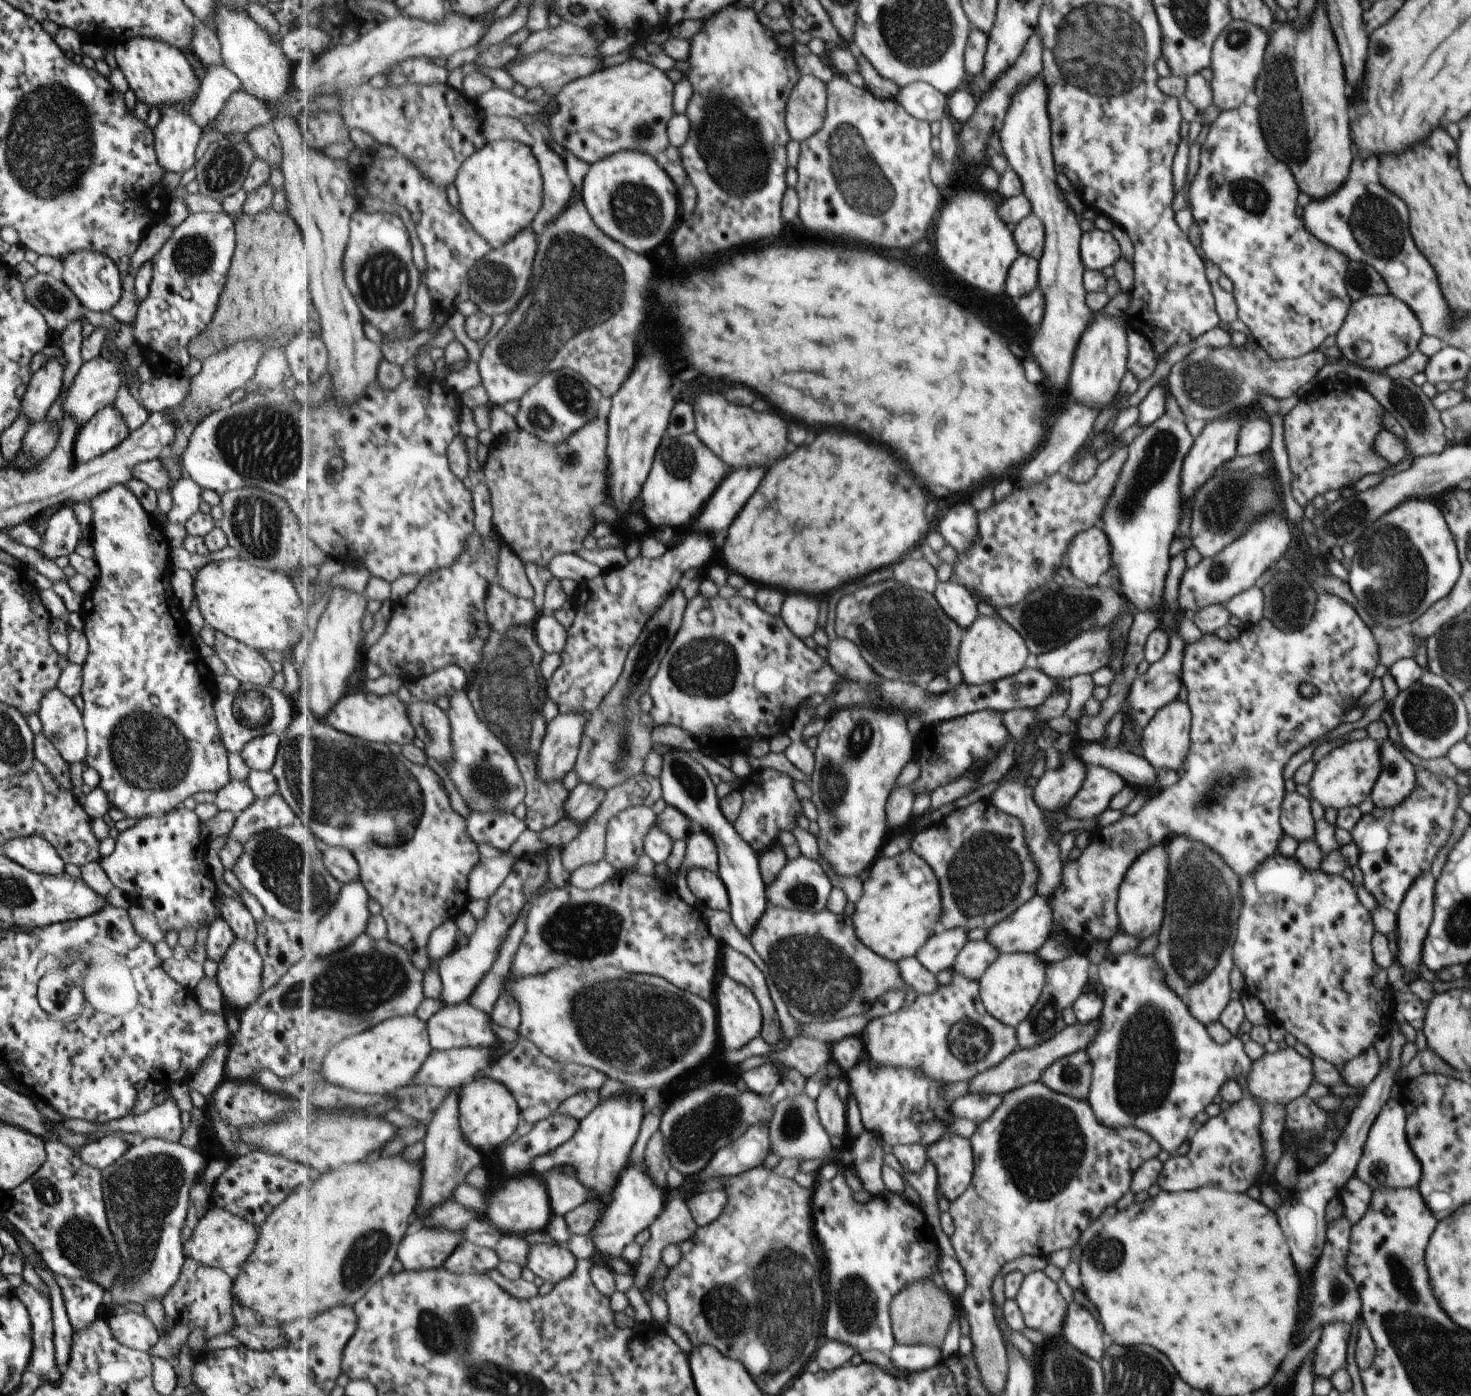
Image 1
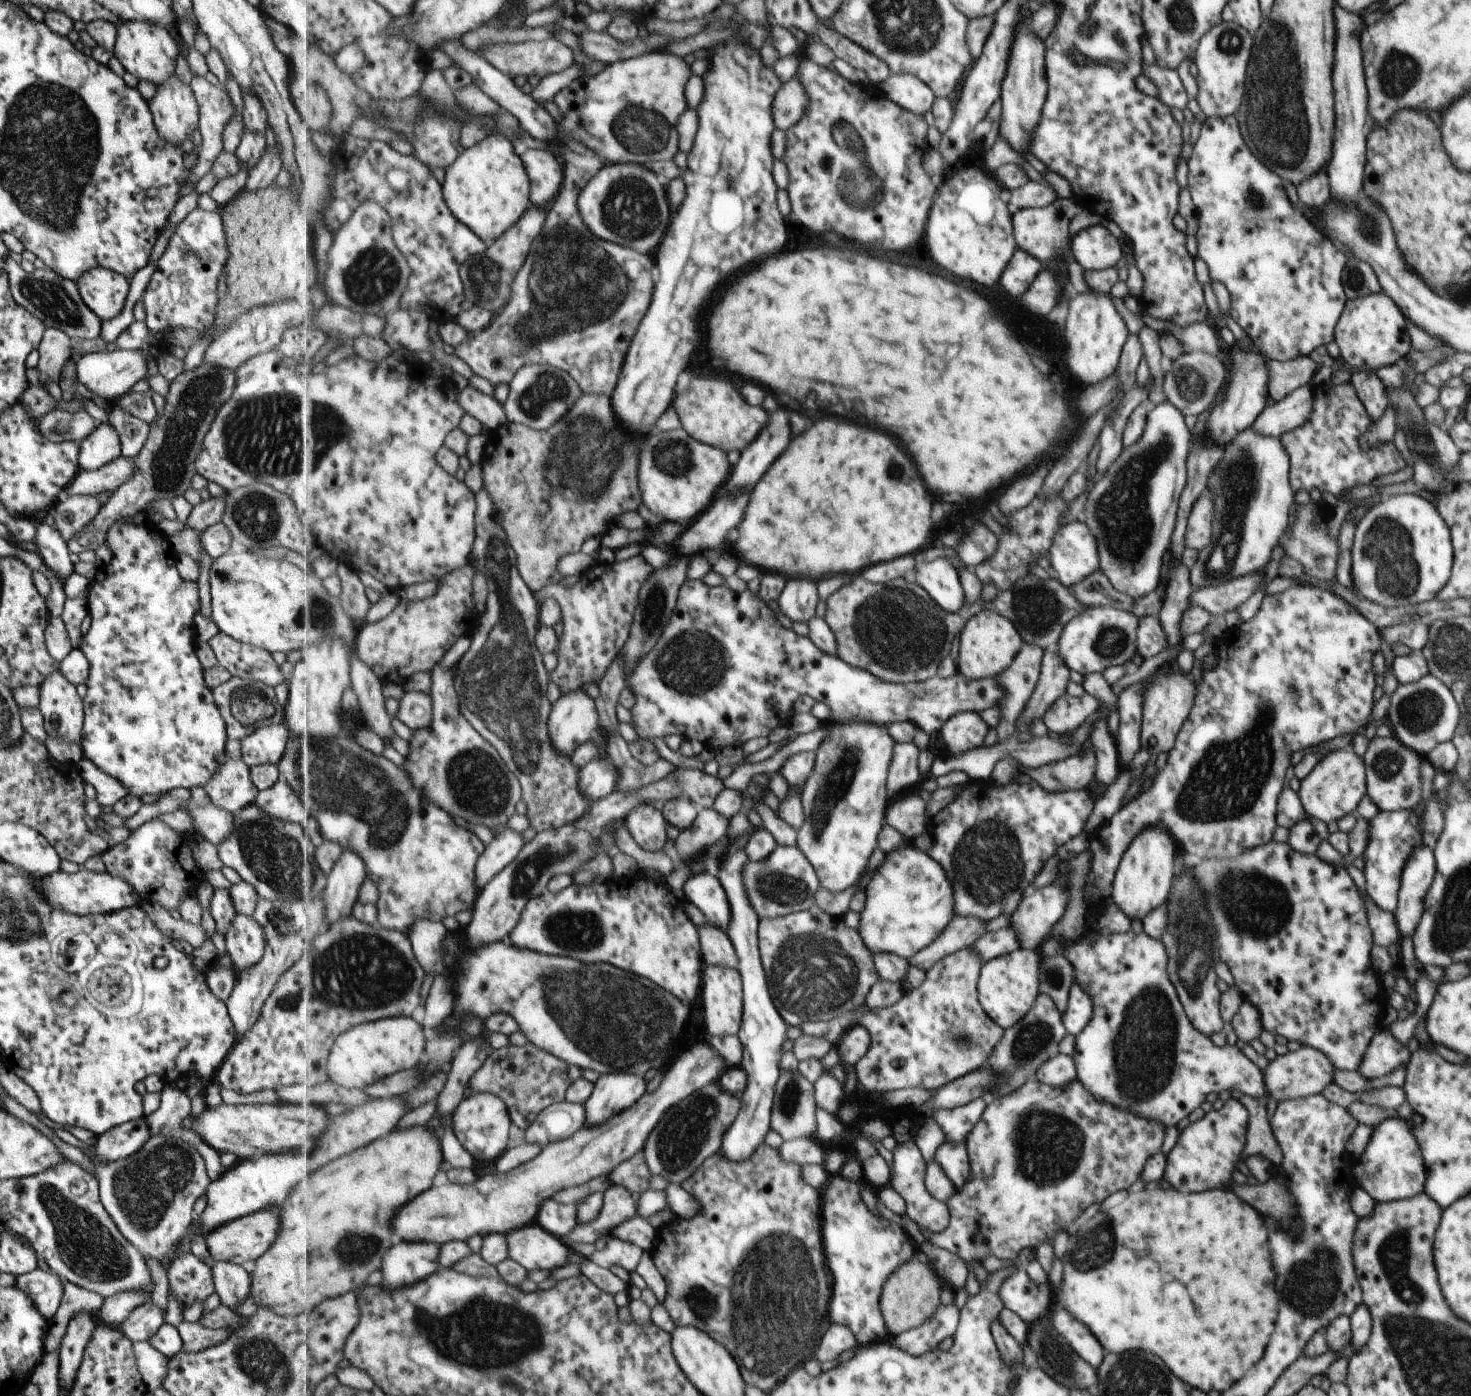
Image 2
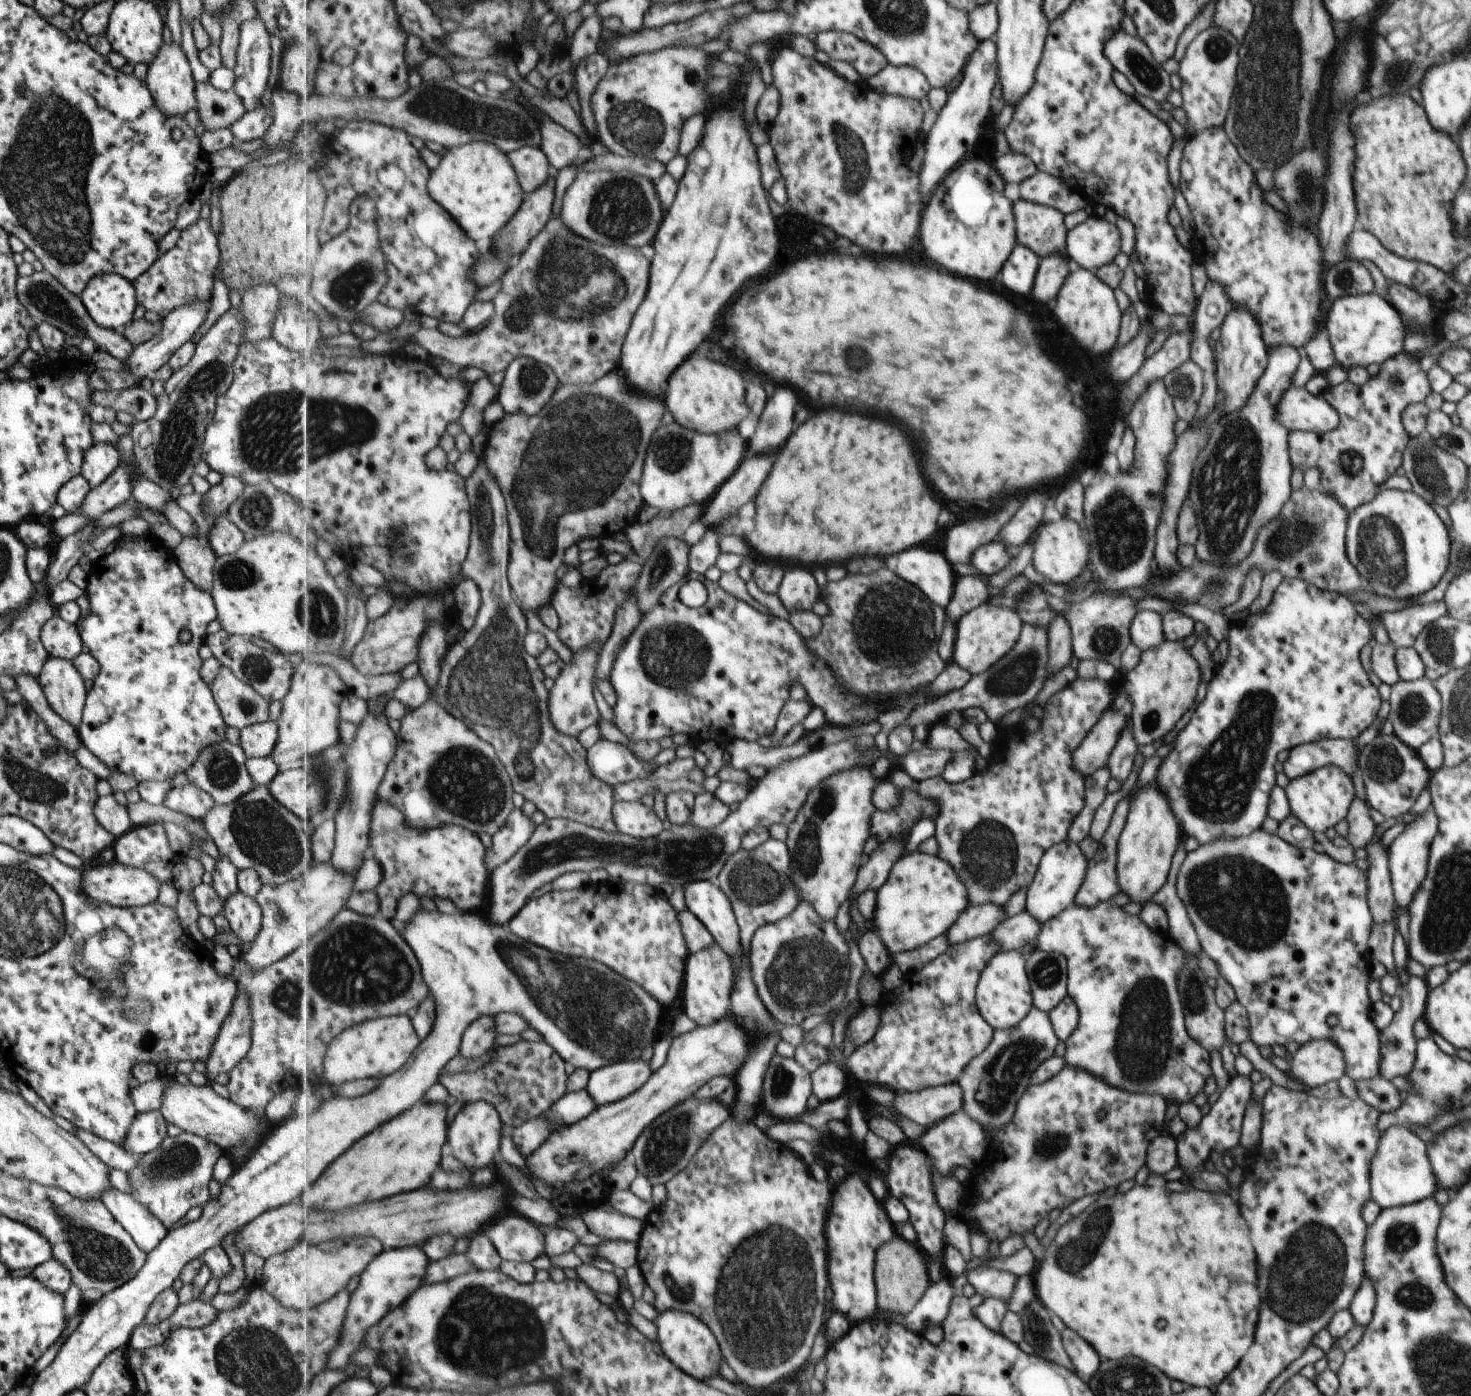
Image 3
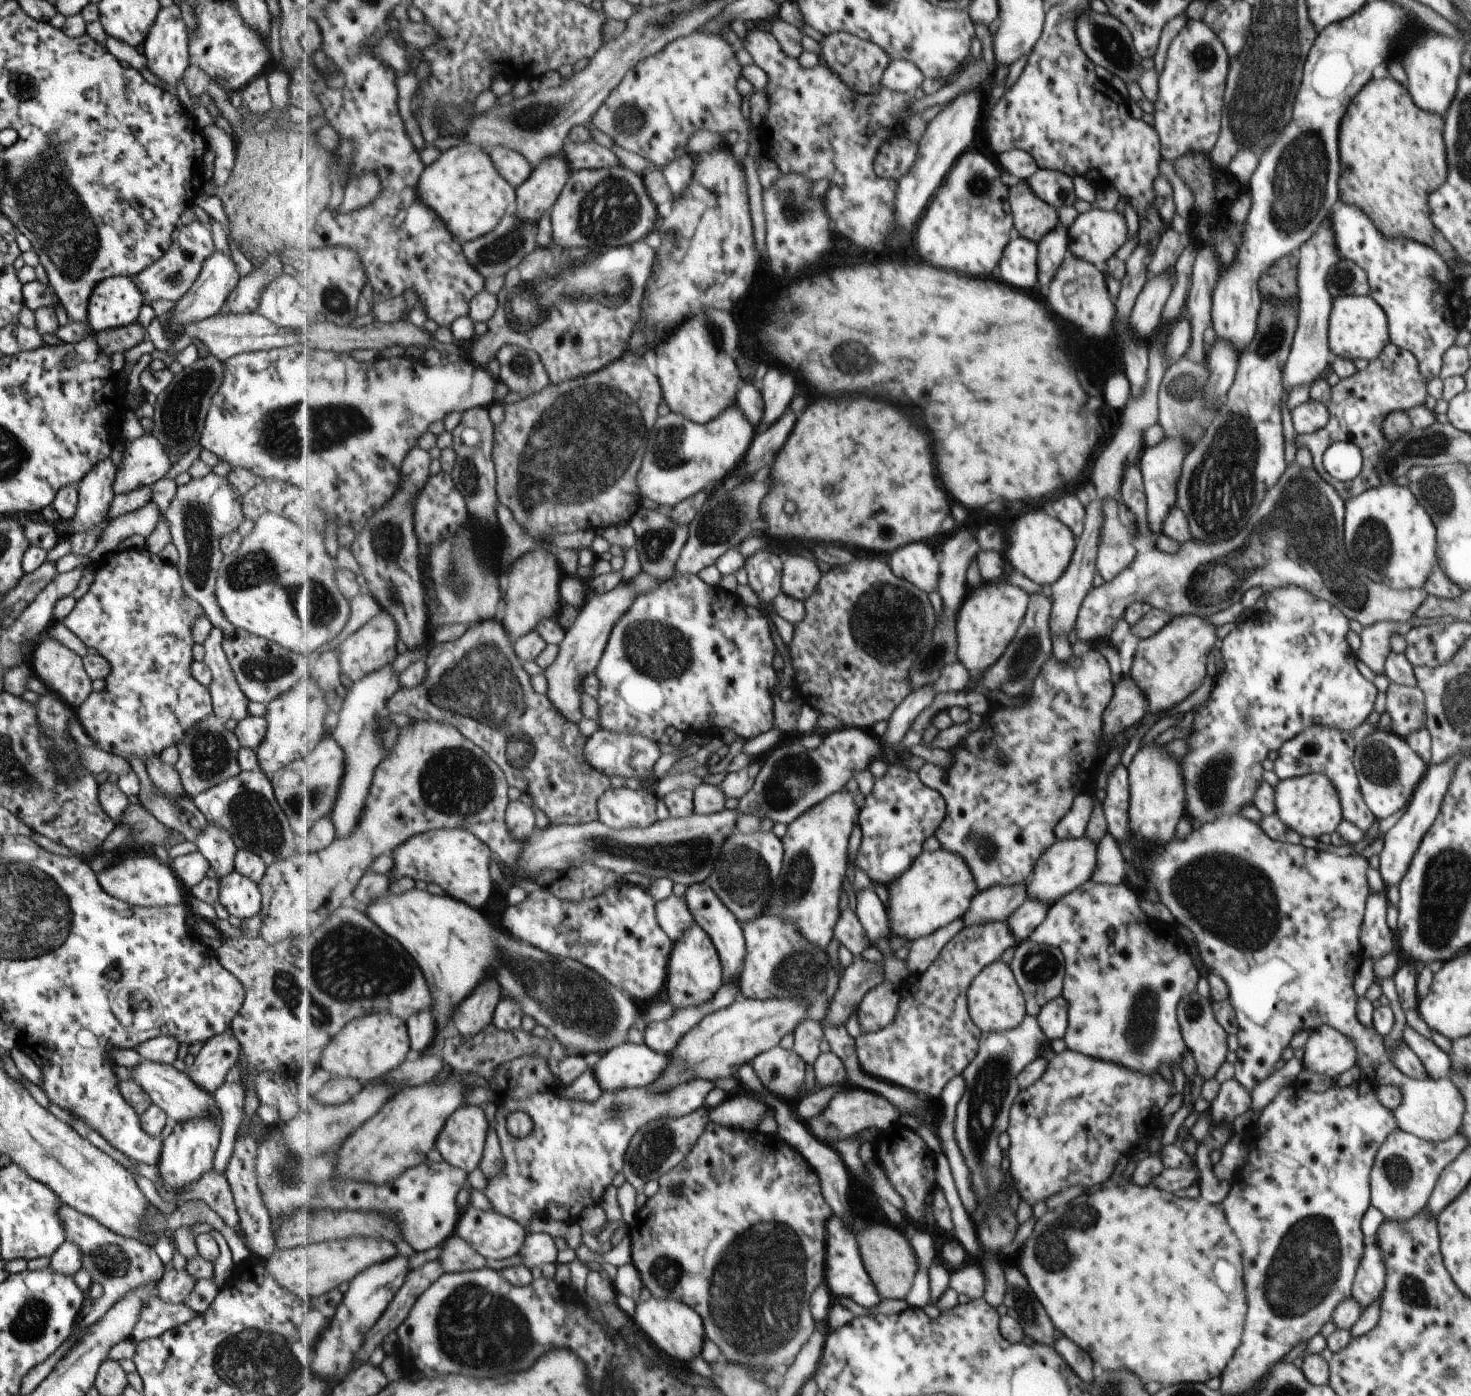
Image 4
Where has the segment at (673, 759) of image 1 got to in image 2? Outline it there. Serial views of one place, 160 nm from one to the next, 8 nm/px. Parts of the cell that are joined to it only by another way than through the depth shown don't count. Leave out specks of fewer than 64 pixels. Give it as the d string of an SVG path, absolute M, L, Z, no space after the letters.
M745 847L735 849L724 858L718 874L721 884L728 892L729 902L732 906L732 922L726 930L733 941L738 959L738 971L741 973L744 986L744 1023L741 1025L738 1038L743 1044L743 1060L741 1067L748 1072L748 1087L744 1092L743 1108L736 1122L725 1133L724 1143L720 1145L722 1156L733 1163L743 1163L749 1160L756 1150L765 1142L767 1134L772 1131L772 1110L776 1100L776 1086L780 1074L779 1060L783 1042L787 1038L789 1025L776 1007L775 998L772 996L768 973L764 967L760 951L760 916L750 899L748 888L745 884L744 870L747 863L751 862Z

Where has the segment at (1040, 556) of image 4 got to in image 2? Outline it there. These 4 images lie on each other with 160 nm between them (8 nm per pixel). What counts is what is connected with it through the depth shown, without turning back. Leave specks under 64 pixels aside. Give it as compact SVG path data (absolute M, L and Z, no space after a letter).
M1075 521L1060 526L1046 557L1050 562L1049 572L1053 572L1051 575L1057 574L1057 580L1067 588L1080 583L1092 572L1099 570L1100 566L1099 546L1096 544L1096 537L1092 535L1088 525Z

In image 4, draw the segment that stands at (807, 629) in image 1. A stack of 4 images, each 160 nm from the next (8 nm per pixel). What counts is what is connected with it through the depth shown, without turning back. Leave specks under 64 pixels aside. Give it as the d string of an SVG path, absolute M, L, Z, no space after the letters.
M784 556L782 592L800 601L806 601L817 590L821 574L819 566L805 556Z

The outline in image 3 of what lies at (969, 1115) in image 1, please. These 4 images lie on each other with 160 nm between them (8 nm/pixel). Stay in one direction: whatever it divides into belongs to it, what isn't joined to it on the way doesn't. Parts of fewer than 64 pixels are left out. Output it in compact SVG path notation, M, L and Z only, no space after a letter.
M964 1110L949 1116L947 1120L939 1122L939 1124L925 1131L919 1138L920 1144L926 1150L930 1160L935 1162L935 1168L943 1174L943 1176L954 1176L957 1168L965 1168L965 1170L973 1170L975 1166L983 1159L987 1143L981 1126L975 1124L973 1118L969 1118Z

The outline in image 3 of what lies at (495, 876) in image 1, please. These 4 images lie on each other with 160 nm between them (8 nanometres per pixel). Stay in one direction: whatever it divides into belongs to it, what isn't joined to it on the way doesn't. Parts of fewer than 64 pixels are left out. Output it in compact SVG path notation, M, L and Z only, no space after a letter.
M515 808L509 814L508 823L492 836L492 846L488 849L485 862L489 873L493 873L493 870L499 868L503 862L511 860L511 856L517 850L521 850L535 834L536 828L537 826L533 826L531 816L527 816L522 808Z

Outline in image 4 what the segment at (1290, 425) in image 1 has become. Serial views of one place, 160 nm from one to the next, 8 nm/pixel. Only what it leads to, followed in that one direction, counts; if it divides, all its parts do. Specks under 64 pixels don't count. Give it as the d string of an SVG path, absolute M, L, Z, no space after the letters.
M1392 342L1385 346L1383 352L1368 362L1365 370L1355 371L1351 376L1339 379L1337 384L1330 386L1330 397L1326 404L1329 420L1318 431L1295 436L1296 448L1307 448L1312 456L1312 468L1325 477L1322 465L1322 454L1325 449L1337 441L1349 441L1359 448L1362 454L1362 467L1353 480L1340 481L1333 477L1325 477L1325 482L1336 488L1336 493L1343 502L1366 490L1378 487L1375 465L1381 452L1392 444L1384 437L1382 422L1393 411L1405 411L1417 405L1423 405L1426 395L1426 380L1419 372L1416 358L1408 351L1397 348Z

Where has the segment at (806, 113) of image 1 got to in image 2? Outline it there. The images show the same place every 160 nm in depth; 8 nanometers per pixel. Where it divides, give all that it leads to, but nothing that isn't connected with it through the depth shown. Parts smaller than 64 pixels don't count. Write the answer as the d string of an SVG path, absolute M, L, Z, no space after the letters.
M797 77L785 81L776 94L774 119L779 129L788 131L798 125L808 112L810 98L804 84Z

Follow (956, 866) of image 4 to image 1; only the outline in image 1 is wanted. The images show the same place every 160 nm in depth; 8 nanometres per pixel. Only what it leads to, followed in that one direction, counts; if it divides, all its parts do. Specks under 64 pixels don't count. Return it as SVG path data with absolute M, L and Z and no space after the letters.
M911 849L894 857L882 857L870 868L864 893L852 915L860 939L886 959L900 962L916 957L925 943L938 932L944 898L940 880L931 865Z

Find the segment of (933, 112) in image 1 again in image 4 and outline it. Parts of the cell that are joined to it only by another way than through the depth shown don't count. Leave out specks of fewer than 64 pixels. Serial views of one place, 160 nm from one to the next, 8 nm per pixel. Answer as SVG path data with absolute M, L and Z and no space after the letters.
M892 59L882 78L882 86L900 93L913 93L922 84L926 76L913 61Z

